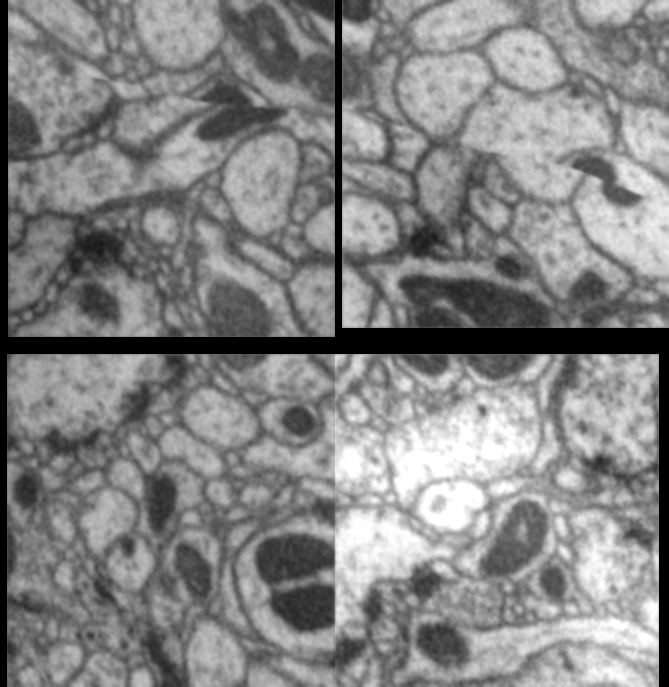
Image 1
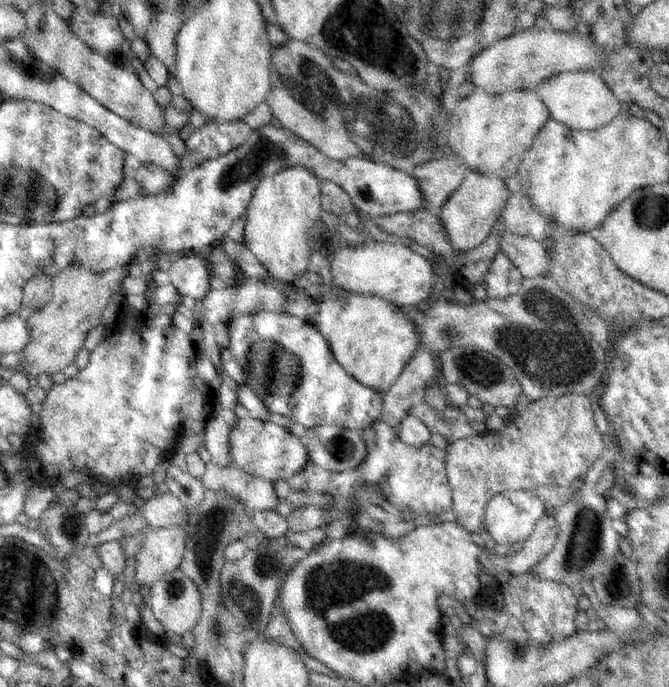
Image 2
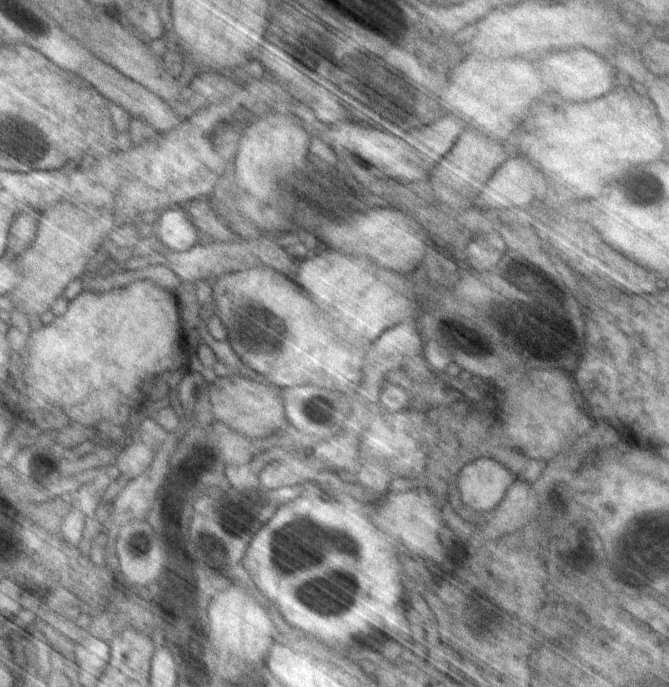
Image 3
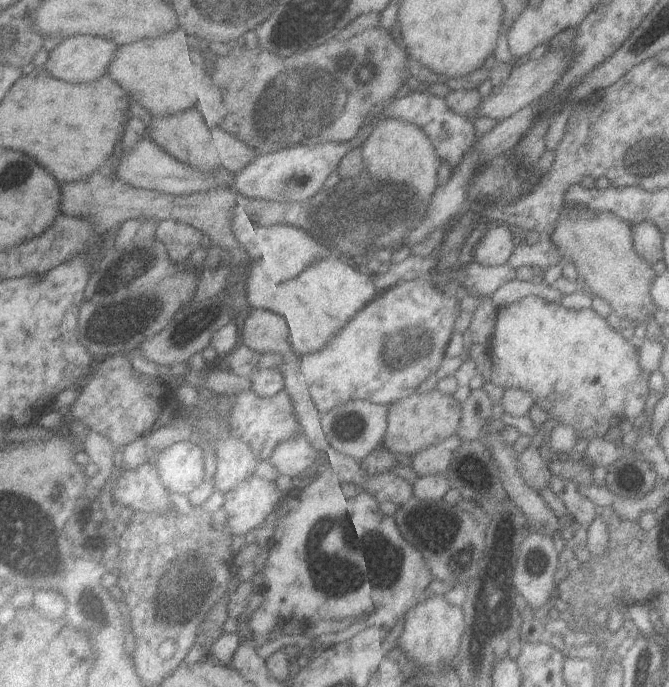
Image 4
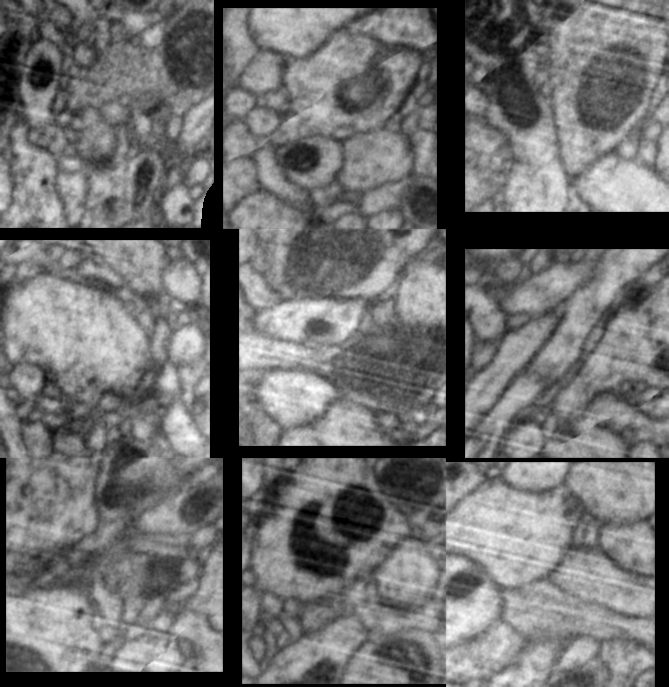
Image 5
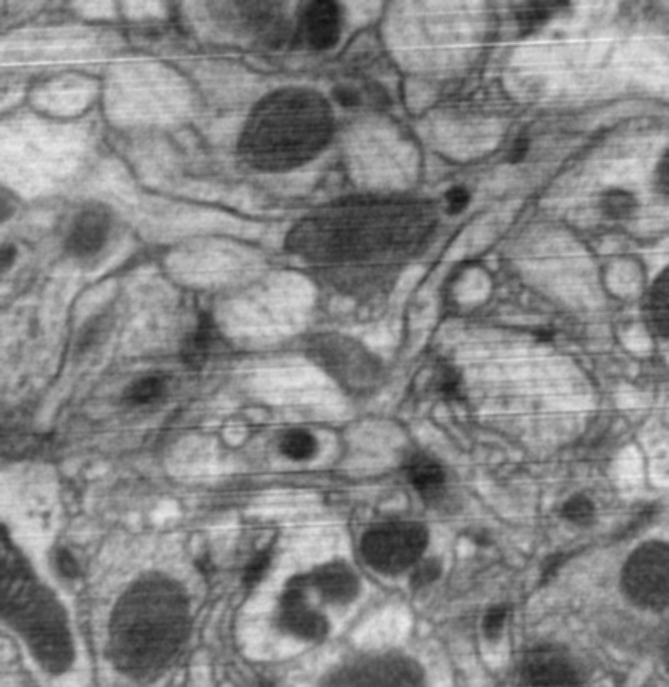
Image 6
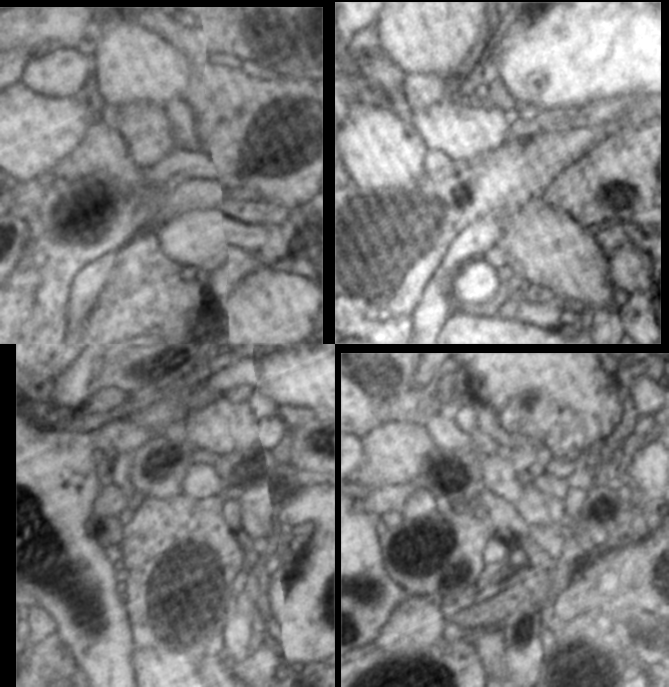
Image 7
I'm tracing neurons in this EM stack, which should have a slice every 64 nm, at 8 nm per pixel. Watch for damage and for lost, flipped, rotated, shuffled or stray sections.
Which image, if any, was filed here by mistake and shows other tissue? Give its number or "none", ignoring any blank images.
none

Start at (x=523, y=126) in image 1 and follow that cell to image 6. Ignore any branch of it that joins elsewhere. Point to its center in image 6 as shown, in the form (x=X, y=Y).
(x=35, y=157)

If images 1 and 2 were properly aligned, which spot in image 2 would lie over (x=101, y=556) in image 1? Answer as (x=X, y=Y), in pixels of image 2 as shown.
(x=152, y=598)

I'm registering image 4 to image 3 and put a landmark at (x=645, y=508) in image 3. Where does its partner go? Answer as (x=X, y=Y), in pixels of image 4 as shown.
(x=19, y=492)

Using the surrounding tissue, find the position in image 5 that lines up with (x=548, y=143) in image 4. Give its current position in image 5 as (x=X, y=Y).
(x=586, y=340)

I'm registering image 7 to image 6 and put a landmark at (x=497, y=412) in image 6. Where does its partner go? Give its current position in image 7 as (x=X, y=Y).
(x=522, y=416)

